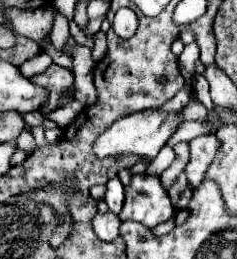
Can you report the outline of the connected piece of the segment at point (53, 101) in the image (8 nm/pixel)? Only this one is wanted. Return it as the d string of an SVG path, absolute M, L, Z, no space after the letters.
M51 65L47 71L43 71L41 75L31 79L37 85L43 85L49 89L49 103L43 107L43 111L53 111L57 109L57 101L61 99L63 91L73 83L73 73L59 67L59 65Z

